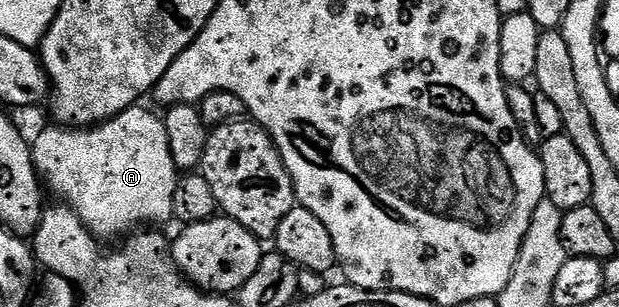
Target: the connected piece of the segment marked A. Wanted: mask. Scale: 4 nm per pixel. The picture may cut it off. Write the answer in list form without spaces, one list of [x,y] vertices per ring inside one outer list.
[[[142,105],[130,107],[116,118],[95,127],[65,128],[50,125],[50,128],[33,139],[31,151],[35,171],[44,177],[47,186],[50,185],[61,198],[59,200],[74,210],[82,223],[101,240],[106,241],[108,237],[122,234],[125,236],[143,227],[158,227],[154,225],[173,220],[172,202],[180,172],[172,161],[165,120],[142,108]]]

